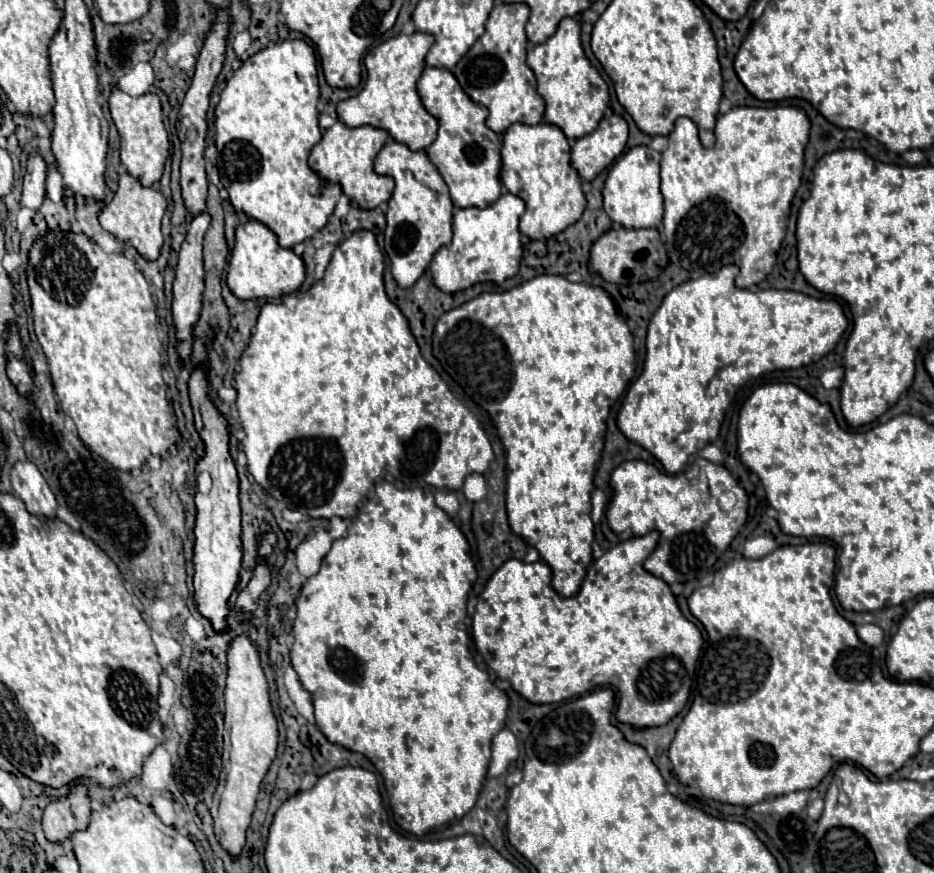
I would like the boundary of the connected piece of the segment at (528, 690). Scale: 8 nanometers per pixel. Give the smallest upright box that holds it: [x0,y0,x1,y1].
[472,531,704,727]

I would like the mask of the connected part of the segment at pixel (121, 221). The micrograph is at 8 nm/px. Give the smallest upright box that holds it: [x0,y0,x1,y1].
[100,173,166,261]

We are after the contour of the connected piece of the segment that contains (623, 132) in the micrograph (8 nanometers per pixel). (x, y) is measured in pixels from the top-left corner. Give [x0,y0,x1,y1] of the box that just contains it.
[572,113,628,181]

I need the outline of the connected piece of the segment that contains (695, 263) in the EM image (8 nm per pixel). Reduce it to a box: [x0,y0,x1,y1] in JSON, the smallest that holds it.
[662,105,810,289]

